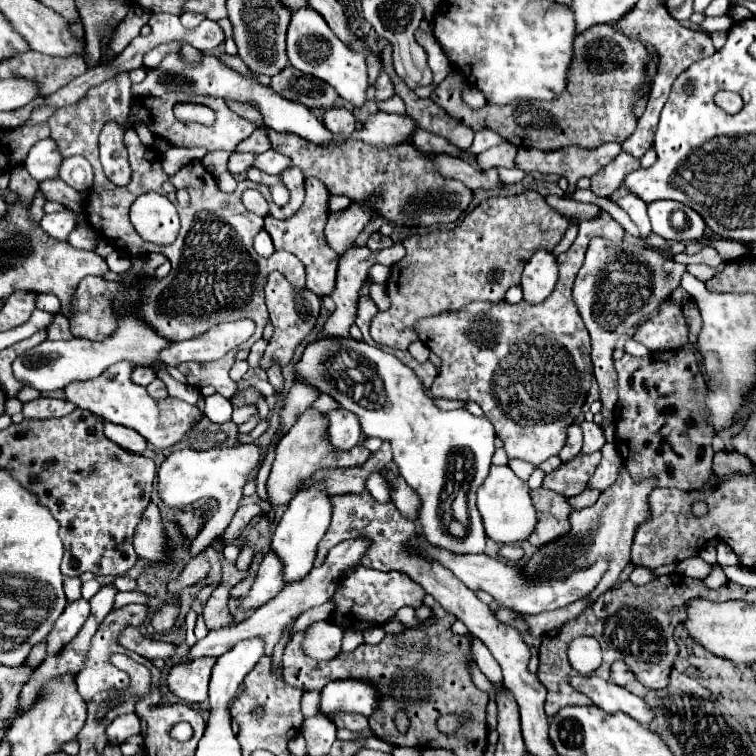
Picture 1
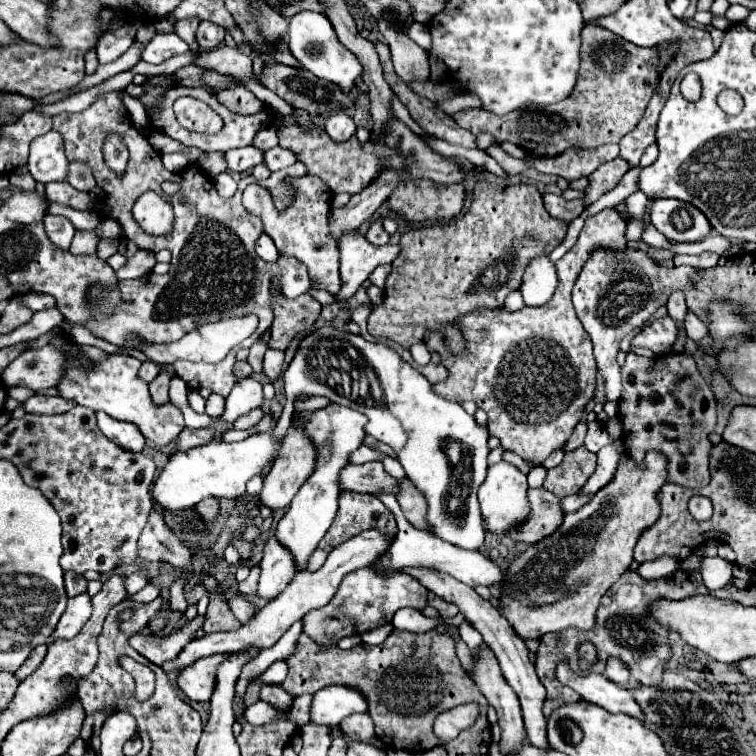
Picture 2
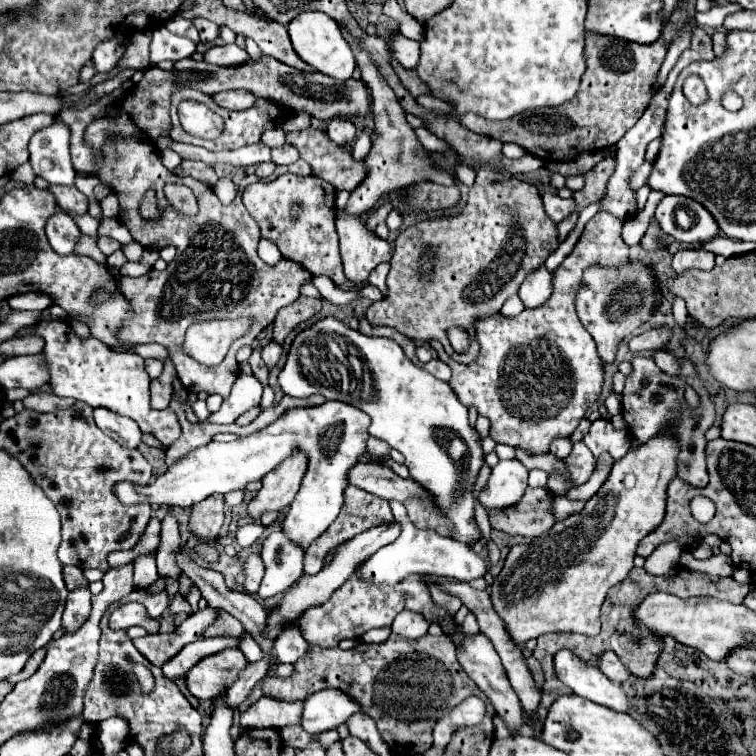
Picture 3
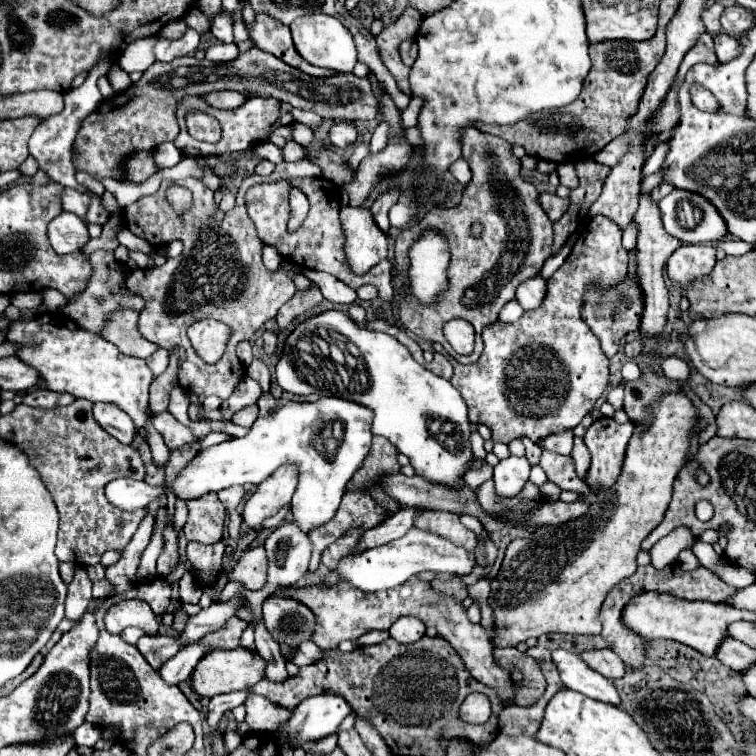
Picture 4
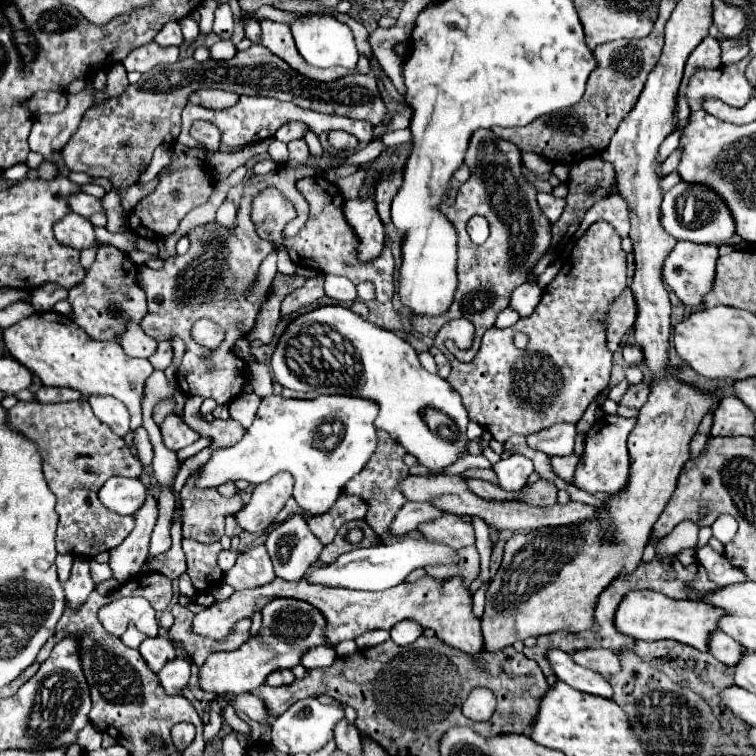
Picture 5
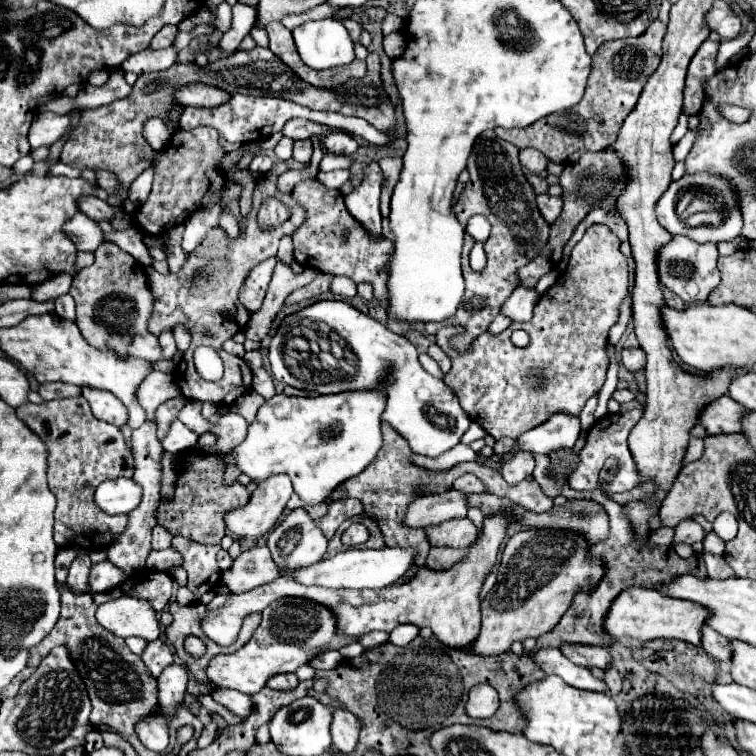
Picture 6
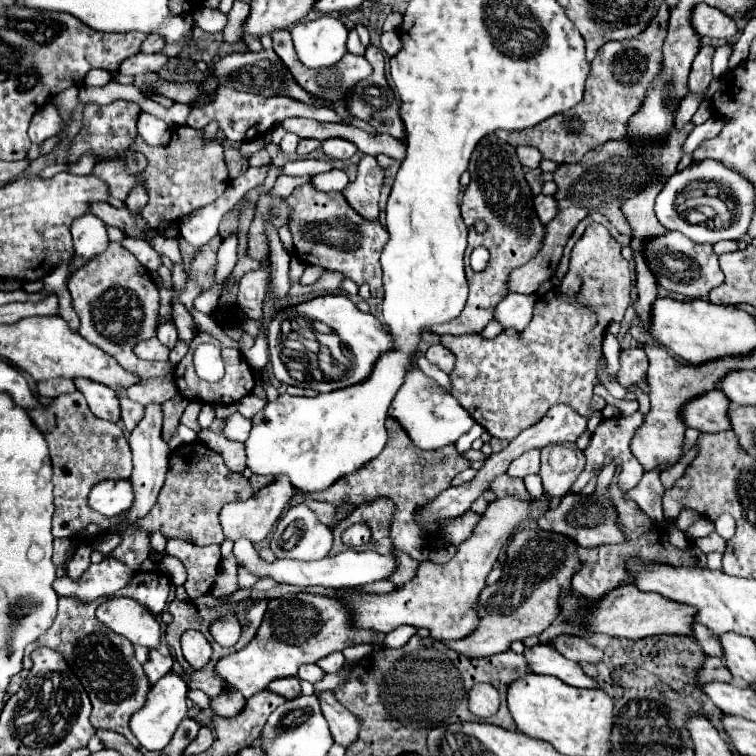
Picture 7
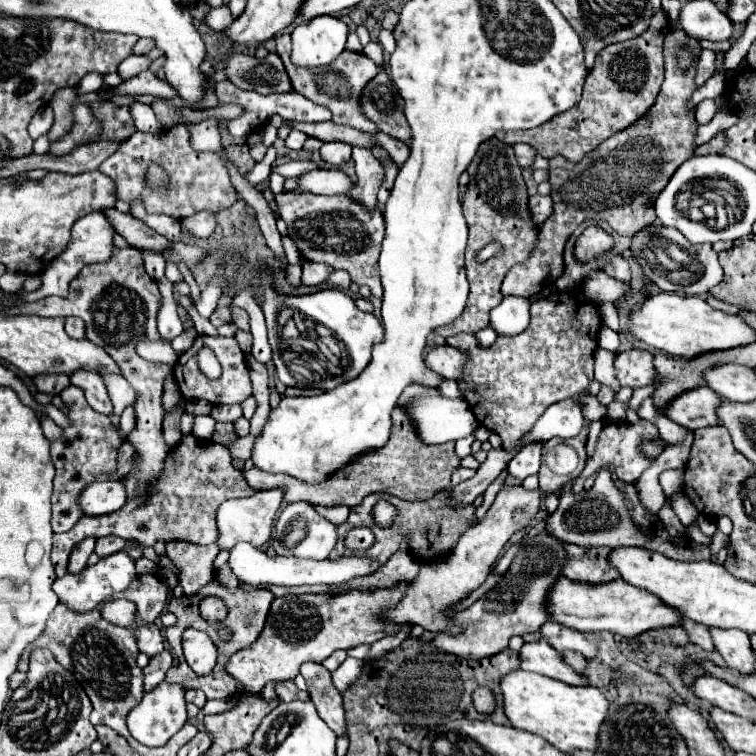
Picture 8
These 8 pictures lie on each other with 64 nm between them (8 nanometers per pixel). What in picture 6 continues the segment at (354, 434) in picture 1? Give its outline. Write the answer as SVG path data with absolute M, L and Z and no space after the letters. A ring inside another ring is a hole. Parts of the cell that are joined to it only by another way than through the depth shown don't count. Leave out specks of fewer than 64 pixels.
M382 390L374 392L342 392L330 396L316 396L316 398L294 398L286 394L276 394L266 400L256 420L248 426L248 434L240 446L230 450L222 460L226 466L236 466L242 474L250 476L252 482L266 480L278 472L288 472L292 478L294 492L300 494L300 500L308 506L316 506L328 502L332 492L346 482L348 478L360 474L378 454L382 446L382 432L380 432L380 412L384 412L386 394ZM128 478L106 480L96 490L96 504L110 514L128 514L142 500L142 488Z

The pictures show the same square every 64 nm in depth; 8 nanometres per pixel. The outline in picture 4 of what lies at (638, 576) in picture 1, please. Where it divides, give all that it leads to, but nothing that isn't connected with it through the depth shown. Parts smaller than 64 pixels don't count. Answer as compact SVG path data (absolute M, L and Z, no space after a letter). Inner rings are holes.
M676 528L674 532L670 532L668 536L664 536L652 550L650 550L650 558L652 558L652 566L658 568L666 568L670 564L674 564L678 560L678 554L684 548L690 548L694 544L694 536L688 528Z

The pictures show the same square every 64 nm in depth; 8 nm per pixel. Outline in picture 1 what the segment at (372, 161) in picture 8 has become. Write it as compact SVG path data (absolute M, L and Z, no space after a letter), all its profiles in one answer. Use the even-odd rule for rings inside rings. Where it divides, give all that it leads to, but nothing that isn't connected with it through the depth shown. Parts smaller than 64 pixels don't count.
M396 244L392 248L386 248L386 250L378 250L378 252L370 252L368 248L350 248L342 258L340 258L340 264L338 264L338 274L336 274L336 288L334 292L330 294L330 298L336 302L336 310L334 314L326 320L324 328L322 328L322 338L346 338L348 336L348 328L354 324L356 320L356 310L358 310L358 292L364 284L364 280L368 278L368 268L372 264L384 264L384 266L392 266L396 264L398 260L402 260L404 256L404 246L402 244Z

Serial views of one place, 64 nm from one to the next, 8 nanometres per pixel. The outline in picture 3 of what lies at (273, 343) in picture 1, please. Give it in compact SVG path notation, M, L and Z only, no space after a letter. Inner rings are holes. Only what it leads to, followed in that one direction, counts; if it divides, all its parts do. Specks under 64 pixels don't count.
M300 296L294 304L290 306L284 306L278 310L276 314L276 320L274 320L274 334L272 334L272 340L282 344L284 338L302 322L310 320L314 314L318 314L322 308L322 302L316 300L316 298L306 298L306 296Z

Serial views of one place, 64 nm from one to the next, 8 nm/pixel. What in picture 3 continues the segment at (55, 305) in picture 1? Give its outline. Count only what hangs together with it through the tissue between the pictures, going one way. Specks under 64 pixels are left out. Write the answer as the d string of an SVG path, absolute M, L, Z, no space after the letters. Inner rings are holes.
M28 292L28 294L20 294L20 296L12 296L8 298L10 308L18 308L18 310L46 310L52 306L52 298L48 294L42 292Z

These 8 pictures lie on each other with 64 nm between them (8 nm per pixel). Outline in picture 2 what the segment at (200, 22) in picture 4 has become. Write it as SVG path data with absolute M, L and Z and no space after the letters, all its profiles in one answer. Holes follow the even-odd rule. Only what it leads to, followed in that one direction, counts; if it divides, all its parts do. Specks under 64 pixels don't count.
M200 22L196 30L196 42L204 50L214 50L216 46L220 46L224 42L224 36L226 30L214 22Z

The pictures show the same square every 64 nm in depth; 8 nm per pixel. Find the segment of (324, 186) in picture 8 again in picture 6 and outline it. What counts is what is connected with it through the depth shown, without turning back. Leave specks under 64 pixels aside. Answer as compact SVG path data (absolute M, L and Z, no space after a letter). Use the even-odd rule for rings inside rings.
M334 170L334 172L318 172L318 180L326 184L326 188L340 188L350 178L350 170Z

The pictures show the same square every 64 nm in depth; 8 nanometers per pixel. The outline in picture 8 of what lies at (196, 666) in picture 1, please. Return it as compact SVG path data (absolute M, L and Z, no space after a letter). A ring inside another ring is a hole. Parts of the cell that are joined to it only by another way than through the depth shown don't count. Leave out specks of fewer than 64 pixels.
M406 582L376 592L286 594L282 598L274 598L258 640L252 646L238 650L224 670L242 684L244 694L260 694L268 682L296 678L304 662L322 662L336 650L374 644L388 634L396 634L398 628L378 624L378 620L374 620L374 612L378 612L386 600L398 600L398 592L402 592L402 588L406 588Z

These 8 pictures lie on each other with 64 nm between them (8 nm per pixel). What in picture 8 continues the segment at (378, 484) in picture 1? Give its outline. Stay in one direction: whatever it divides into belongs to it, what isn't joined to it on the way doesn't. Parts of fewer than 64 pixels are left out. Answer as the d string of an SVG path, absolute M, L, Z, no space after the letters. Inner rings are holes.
M240 542L232 548L230 552L230 560L228 560L230 568L234 570L236 578L240 580L240 584L282 584L282 586L304 586L304 584L326 584L326 586L338 586L344 584L352 578L358 576L368 576L380 570L380 562L376 558L370 556L340 556L336 560L302 560L302 558L284 558L284 556L276 556L270 558L266 556L262 550L254 548L248 542Z

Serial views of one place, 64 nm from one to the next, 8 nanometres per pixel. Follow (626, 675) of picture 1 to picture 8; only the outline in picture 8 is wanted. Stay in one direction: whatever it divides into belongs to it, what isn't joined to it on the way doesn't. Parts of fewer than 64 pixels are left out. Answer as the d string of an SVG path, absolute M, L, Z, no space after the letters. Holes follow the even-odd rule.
M552 620L544 624L540 634L542 634L542 638L546 638L548 644L552 644L552 648L556 648L562 654L566 650L572 650L572 652L580 652L584 658L592 660L598 652L598 648L594 644L590 644L578 630L564 628L562 624L552 622Z

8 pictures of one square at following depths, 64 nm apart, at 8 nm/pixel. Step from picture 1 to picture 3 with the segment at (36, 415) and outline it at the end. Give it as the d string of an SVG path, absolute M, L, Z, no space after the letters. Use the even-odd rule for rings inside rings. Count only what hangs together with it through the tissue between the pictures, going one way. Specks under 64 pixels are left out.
M32 392L24 400L24 406L28 410L34 410L34 412L54 412L54 410L60 410L60 408L70 408L74 404L76 404L76 400L60 398L60 396L50 394L50 392Z

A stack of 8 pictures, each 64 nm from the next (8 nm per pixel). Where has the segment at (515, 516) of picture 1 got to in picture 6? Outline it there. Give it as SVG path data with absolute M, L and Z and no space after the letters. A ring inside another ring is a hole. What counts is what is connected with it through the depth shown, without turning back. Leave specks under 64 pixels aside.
M516 452L508 462L494 462L490 464L496 472L502 474L502 478L508 482L508 484L518 484L522 480L526 480L532 470L534 470L534 458L530 452Z

